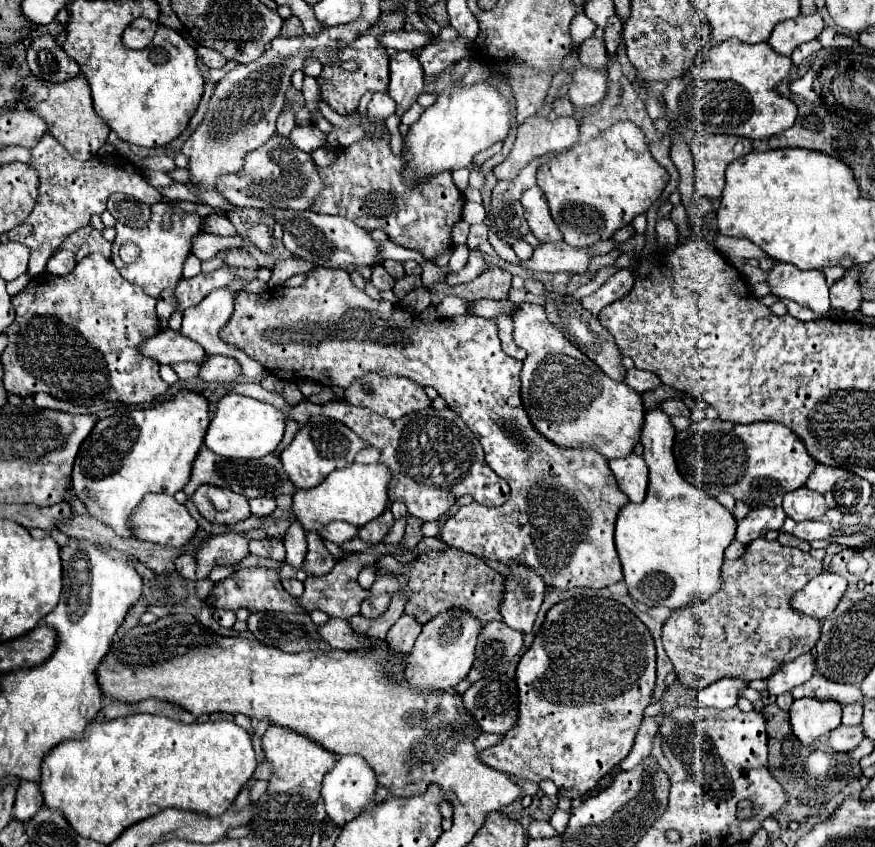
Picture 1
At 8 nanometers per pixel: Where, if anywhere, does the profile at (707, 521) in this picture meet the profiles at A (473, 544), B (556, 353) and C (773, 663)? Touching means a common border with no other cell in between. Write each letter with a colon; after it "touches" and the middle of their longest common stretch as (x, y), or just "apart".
A: touches (614, 541)
B: touches (642, 427)
C: touches (720, 583)

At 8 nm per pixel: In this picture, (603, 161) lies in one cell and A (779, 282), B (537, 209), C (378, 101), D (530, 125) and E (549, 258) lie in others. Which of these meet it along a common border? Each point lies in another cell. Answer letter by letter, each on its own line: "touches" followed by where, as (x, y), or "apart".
A: apart
B: touches (549, 211)
C: apart
D: touches (569, 148)
E: touches (574, 245)

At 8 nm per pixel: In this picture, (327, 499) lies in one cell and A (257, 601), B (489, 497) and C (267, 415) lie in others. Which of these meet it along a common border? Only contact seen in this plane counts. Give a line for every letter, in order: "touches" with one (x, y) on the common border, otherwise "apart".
A: apart
B: touches (389, 480)
C: apart

